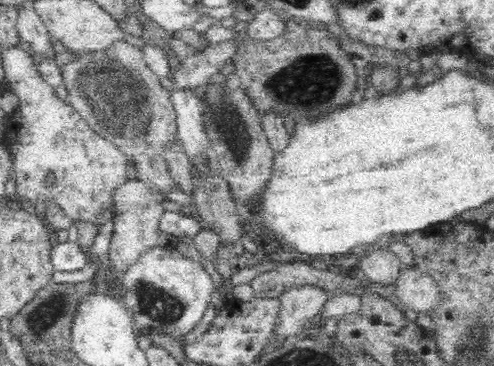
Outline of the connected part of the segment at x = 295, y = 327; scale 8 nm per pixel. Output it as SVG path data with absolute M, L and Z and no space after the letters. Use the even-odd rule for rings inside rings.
M300 285L285 291L280 297L281 314L279 328L271 337L269 348L290 342L310 328L310 321L321 313L330 293L322 288L316 291L316 285Z

